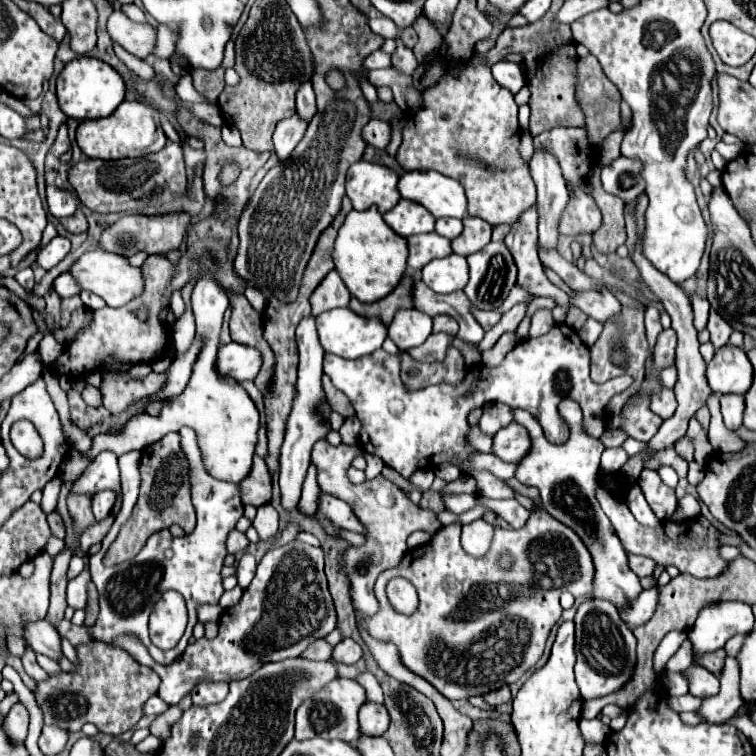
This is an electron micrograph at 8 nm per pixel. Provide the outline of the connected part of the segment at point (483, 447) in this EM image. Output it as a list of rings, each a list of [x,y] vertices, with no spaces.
[[[472,426],[468,433],[468,442],[470,445],[478,451],[484,453],[492,452],[492,437],[484,435],[478,426]]]

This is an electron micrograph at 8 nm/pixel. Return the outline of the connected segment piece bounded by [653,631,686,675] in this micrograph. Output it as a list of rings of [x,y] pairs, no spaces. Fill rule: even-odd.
[[[670,631],[663,638],[654,653],[653,659],[654,671],[656,671],[658,675],[664,673],[666,664],[676,655],[676,651],[680,649],[680,645],[684,643],[684,637],[686,637],[686,632],[684,631]]]

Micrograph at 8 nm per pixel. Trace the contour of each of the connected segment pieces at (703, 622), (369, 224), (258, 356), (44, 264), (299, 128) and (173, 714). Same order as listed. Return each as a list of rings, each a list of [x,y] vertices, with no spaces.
[[[718,601],[702,607],[688,639],[696,653],[710,653],[722,649],[734,635],[750,633],[754,629],[754,613],[742,601]]]
[[[376,207],[366,211],[350,211],[346,215],[346,221],[336,237],[334,263],[352,297],[362,303],[376,303],[386,297],[404,277],[406,257],[406,239],[388,229]]]
[[[232,341],[220,347],[218,369],[220,373],[234,377],[236,381],[254,379],[262,369],[262,353],[250,345]]]
[[[54,237],[46,247],[40,249],[36,265],[42,267],[44,271],[50,271],[52,267],[56,267],[70,251],[70,239],[68,237]]]
[[[294,113],[292,117],[280,121],[276,125],[276,131],[274,131],[274,151],[278,153],[280,161],[288,159],[292,149],[298,145],[298,141],[304,137],[304,131],[306,131],[306,121]]]
[[[166,711],[166,713],[162,713],[158,719],[152,721],[152,725],[150,725],[150,733],[164,741],[164,739],[168,737],[168,729],[170,729],[170,725],[172,725],[180,715],[182,715],[182,711]]]

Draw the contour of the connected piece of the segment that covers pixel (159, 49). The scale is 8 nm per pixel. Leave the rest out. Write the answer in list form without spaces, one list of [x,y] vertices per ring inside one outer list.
[[[158,25],[158,41],[156,41],[154,55],[158,55],[158,57],[170,57],[174,53],[176,41],[178,41],[176,29],[170,31],[166,25]]]

